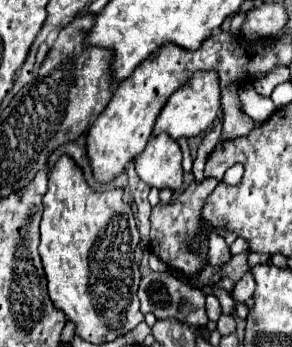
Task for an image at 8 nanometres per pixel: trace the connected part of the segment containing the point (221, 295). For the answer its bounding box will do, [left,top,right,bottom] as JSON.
[213,285,236,315]

